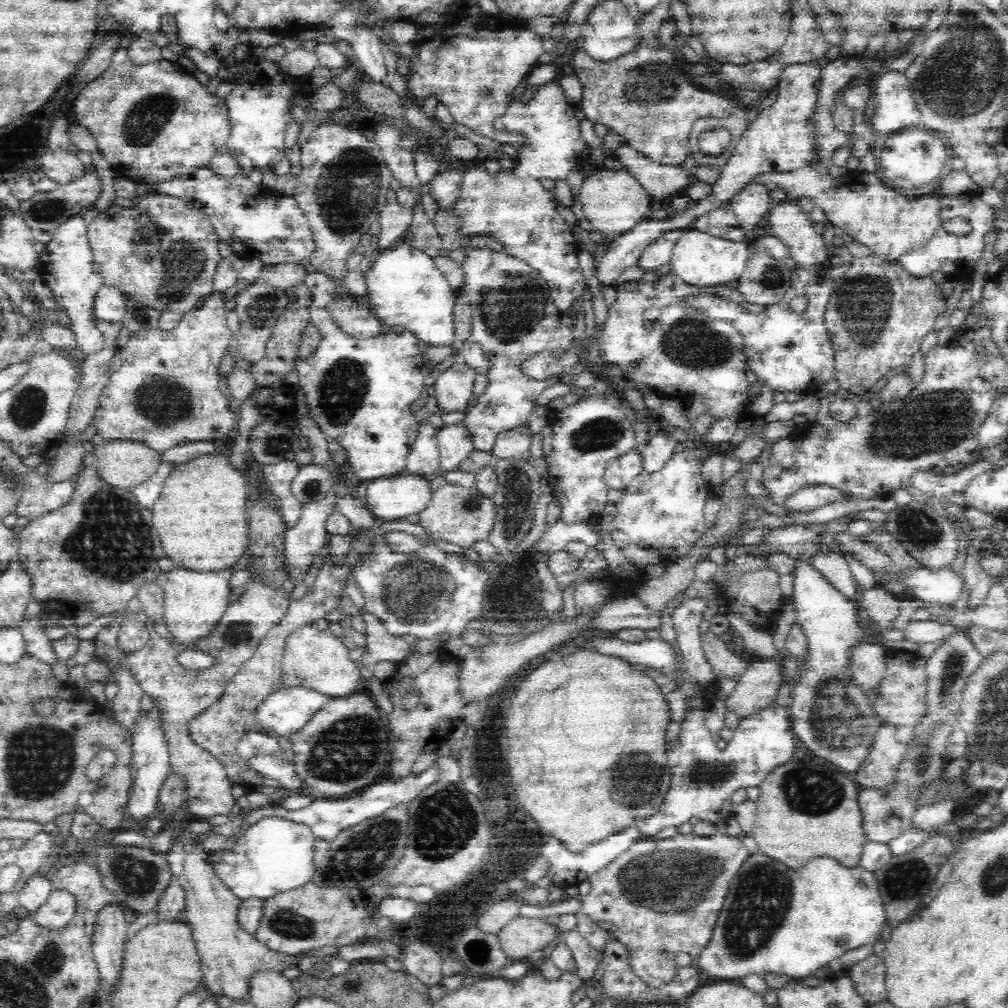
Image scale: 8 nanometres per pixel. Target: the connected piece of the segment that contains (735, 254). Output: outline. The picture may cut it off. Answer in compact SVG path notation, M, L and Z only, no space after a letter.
M689 228L684 230L680 240L675 244L669 264L671 271L675 272L684 282L698 287L711 288L717 284L738 281L746 268L750 252L751 244L746 240L734 242Z

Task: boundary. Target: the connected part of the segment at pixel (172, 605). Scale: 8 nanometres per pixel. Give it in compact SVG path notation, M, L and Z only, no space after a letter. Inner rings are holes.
M250 551L244 552L234 566L224 570L188 570L181 566L173 566L166 571L166 582L162 589L163 621L170 634L176 640L176 649L195 648L196 640L200 640L220 617L224 614L230 596L230 580L232 575L246 569L250 562Z

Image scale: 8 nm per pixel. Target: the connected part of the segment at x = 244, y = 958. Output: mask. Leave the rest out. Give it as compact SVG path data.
M184 831L166 851L166 861L186 894L186 910L182 920L192 929L192 937L201 958L202 991L213 999L228 997L233 1002L248 1004L251 1001L249 990L252 977L258 971L282 973L293 966L294 957L270 950L240 927L238 910L242 902L224 887L214 871L210 855L202 851L200 846Z

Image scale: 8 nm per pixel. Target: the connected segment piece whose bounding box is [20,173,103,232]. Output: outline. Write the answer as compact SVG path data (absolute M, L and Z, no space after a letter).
M84 173L72 184L56 187L52 192L37 193L29 200L20 204L21 215L30 228L38 228L44 232L54 232L63 222L70 220L73 216L82 215L88 210L92 210L100 193L103 191L102 181L96 173Z

